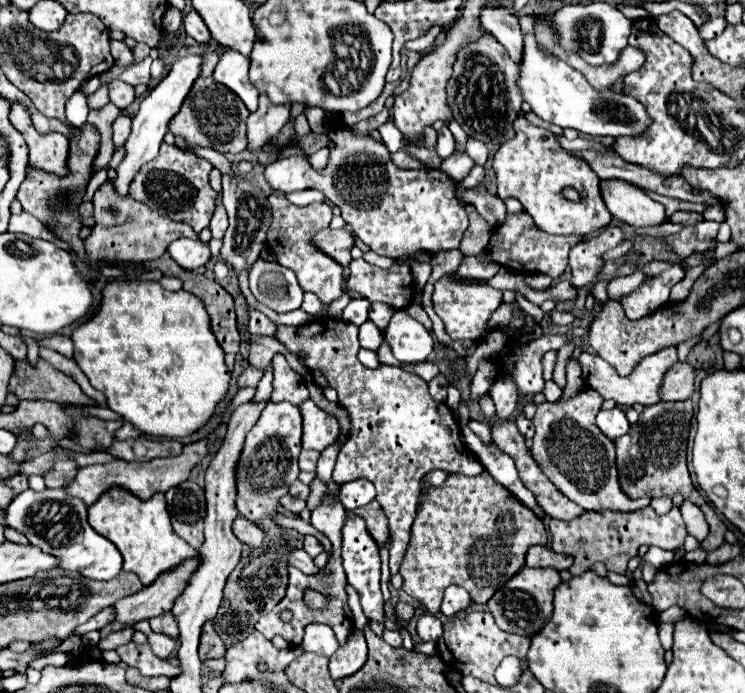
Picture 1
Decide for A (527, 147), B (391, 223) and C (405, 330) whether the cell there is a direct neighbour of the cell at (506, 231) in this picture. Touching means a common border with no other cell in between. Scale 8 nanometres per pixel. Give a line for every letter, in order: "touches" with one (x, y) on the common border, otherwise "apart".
A: touches (546, 231)
B: apart
C: apart

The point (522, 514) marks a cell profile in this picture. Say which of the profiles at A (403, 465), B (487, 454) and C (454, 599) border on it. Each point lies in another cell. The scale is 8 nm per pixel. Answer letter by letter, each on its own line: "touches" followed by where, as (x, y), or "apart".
A: touches (411, 525)
B: touches (512, 494)
C: touches (456, 585)

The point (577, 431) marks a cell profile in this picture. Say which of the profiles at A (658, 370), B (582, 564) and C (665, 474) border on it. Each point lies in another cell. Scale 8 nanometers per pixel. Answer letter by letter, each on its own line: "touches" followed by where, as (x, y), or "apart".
A: touches (596, 391)
B: touches (616, 510)
C: touches (618, 478)

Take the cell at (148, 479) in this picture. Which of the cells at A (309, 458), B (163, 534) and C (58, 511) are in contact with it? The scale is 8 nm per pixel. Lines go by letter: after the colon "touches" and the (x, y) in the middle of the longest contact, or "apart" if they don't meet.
A: apart
B: touches (126, 490)
C: touches (75, 497)

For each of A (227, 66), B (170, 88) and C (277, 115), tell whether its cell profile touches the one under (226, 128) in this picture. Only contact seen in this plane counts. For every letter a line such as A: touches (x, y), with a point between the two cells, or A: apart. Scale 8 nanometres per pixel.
A: touches (232, 91)
B: touches (182, 102)
C: touches (246, 131)

